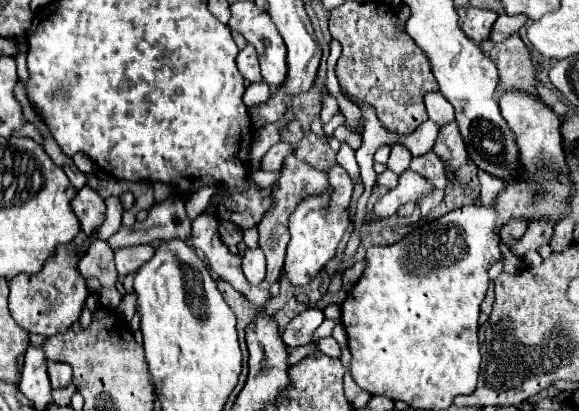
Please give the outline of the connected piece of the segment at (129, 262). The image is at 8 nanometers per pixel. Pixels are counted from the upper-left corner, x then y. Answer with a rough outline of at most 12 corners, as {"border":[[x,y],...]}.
{"border":[[153,246],[115,250],[119,276],[133,274],[151,256]]}

